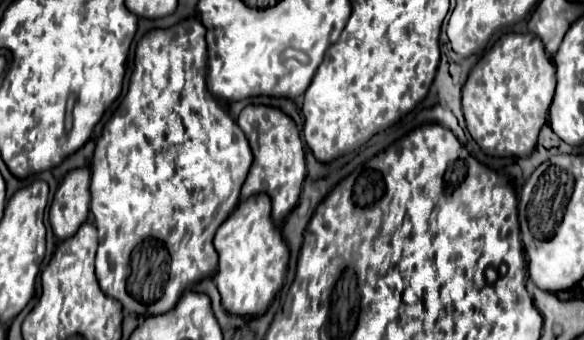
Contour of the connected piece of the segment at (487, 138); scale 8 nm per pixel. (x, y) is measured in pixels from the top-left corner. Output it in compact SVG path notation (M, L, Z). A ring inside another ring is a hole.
M507 33L503 35L491 51L487 51L479 63L469 73L469 79L463 87L463 113L467 121L467 129L477 145L495 157L527 157L533 153L537 145L537 135L541 127L547 123L549 105L555 95L555 65L545 53L543 43L535 35L521 35L521 33Z

